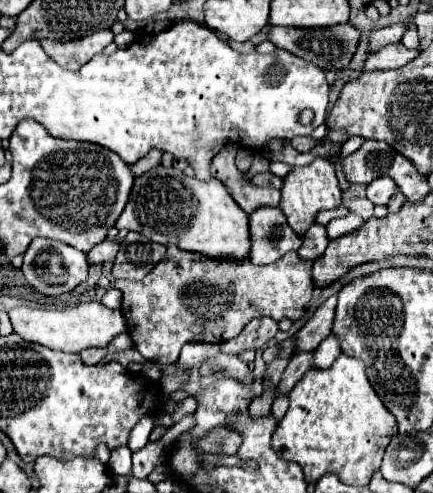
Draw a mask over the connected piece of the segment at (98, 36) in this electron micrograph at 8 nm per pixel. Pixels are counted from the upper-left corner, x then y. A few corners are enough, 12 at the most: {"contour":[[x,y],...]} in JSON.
{"contour":[[115,34],[55,42],[39,40],[61,68],[77,72],[99,54]]}

